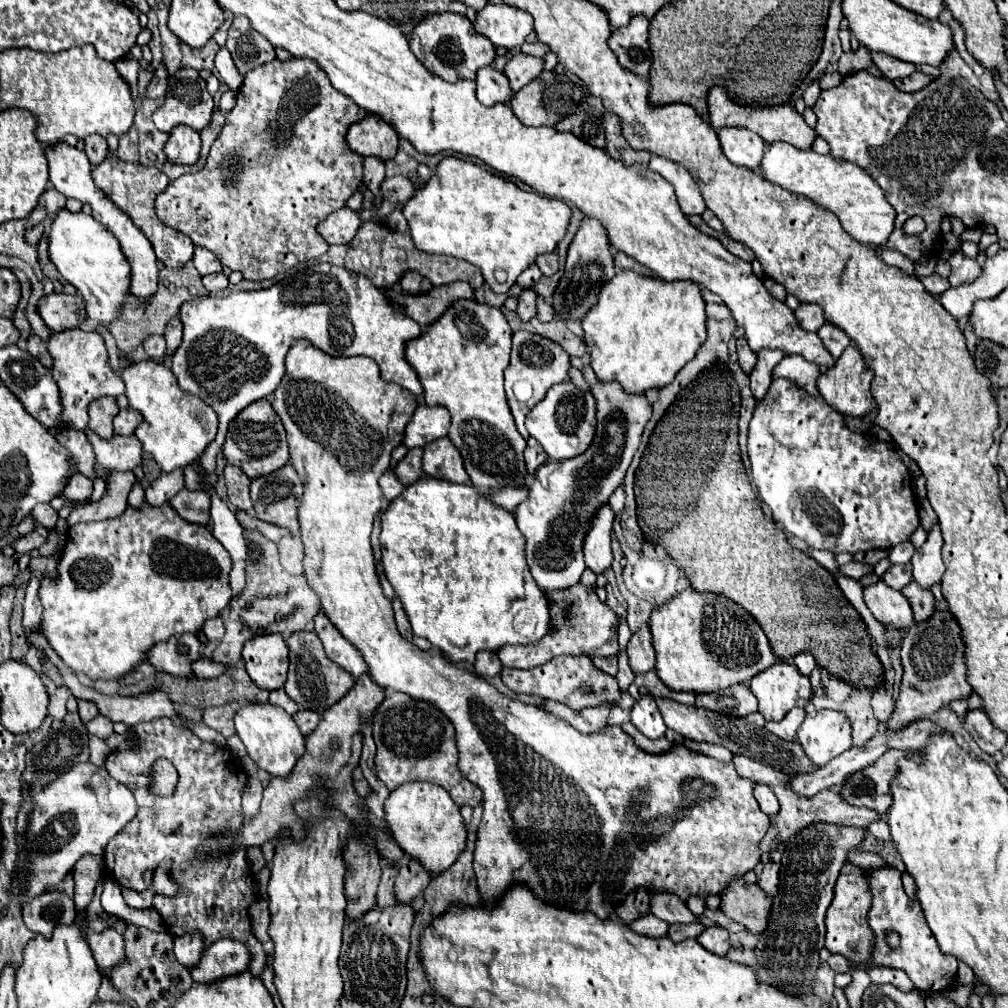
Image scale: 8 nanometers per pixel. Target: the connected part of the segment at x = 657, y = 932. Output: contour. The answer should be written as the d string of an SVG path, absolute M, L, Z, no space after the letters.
M651 912L641 914L637 920L629 922L629 928L635 930L637 934L651 936L651 938L661 938L661 936L667 936L667 932L669 932L669 924L663 922L663 920L659 920Z

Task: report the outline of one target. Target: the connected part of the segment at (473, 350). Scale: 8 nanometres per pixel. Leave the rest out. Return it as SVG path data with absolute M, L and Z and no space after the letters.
M455 300L451 308L435 320L425 332L409 340L405 346L405 358L415 368L427 406L445 406L451 412L451 426L449 426L449 440L461 452L465 460L465 470L471 478L471 484L479 488L479 492L487 492L489 488L501 486L525 486L525 438L517 432L513 416L509 412L505 392L503 392L503 370L509 366L509 352L511 352L511 328L507 318L501 314L499 308L479 304L475 300Z

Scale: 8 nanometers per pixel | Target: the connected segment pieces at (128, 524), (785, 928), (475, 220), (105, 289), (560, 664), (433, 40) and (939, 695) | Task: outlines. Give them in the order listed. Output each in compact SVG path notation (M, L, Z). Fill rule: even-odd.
M143 502L141 508L133 508L127 506L127 510L111 520L101 520L101 522L87 522L87 524L75 524L69 528L67 532L67 544L63 550L63 556L59 560L59 580L57 582L47 582L43 580L41 590L39 590L39 598L43 604L43 624L41 624L41 634L47 638L49 646L61 656L61 660L75 672L85 674L91 680L121 680L123 676L127 676L135 666L143 664L147 660L147 652L151 652L151 648L157 642L169 640L171 636L179 636L185 632L197 634L203 624L215 616L219 616L231 602L233 598L233 590L229 586L229 572L231 572L231 556L229 552L221 546L221 542L213 536L213 532L207 526L199 526L193 522L183 520L173 508L171 504L163 504L159 508L151 508L151 504Z
M811 824L785 842L779 892L773 898L767 928L755 946L757 978L789 996L813 994L813 980L819 968L819 952L825 942L825 912L833 900L833 886L847 854L865 838L865 830L833 824Z
M447 156L437 164L435 174L403 204L403 216L409 224L411 238L419 250L427 254L445 254L467 260L481 268L483 278L493 292L507 292L515 284L523 268L533 264L539 254L555 250L557 242L565 236L571 208L563 200L543 198L535 192L521 190L513 182L493 176L491 172L471 162Z
M67 208L57 210L49 226L49 260L57 266L59 274L79 290L89 318L99 324L115 320L129 290L131 268L127 266L119 242L103 228L103 224L83 212L69 212Z
M555 656L543 666L535 666L529 670L515 670L515 668L503 668L501 678L509 690L515 694L527 694L527 696L539 696L545 700L561 702L573 710L591 708L595 704L613 704L621 700L621 690L617 686L617 680L591 662L589 656Z
M453 12L425 16L413 28L409 44L417 60L447 82L457 82L461 78L475 80L475 72L481 66L489 66L495 58L495 46L485 36L479 36L479 32L475 32L473 24L465 16Z
M935 610L929 620L923 624L913 624L905 632L901 644L901 664L901 692L895 704L895 712L889 718L889 730L901 730L917 718L931 716L953 700L967 700L973 694L973 688L967 684L965 644L961 638L961 628L949 610Z

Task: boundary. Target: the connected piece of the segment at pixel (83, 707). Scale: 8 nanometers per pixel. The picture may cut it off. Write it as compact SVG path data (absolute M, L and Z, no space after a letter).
M78 700L78 713L81 717L82 722L84 724L87 724L98 715L99 711L97 706L93 702Z

